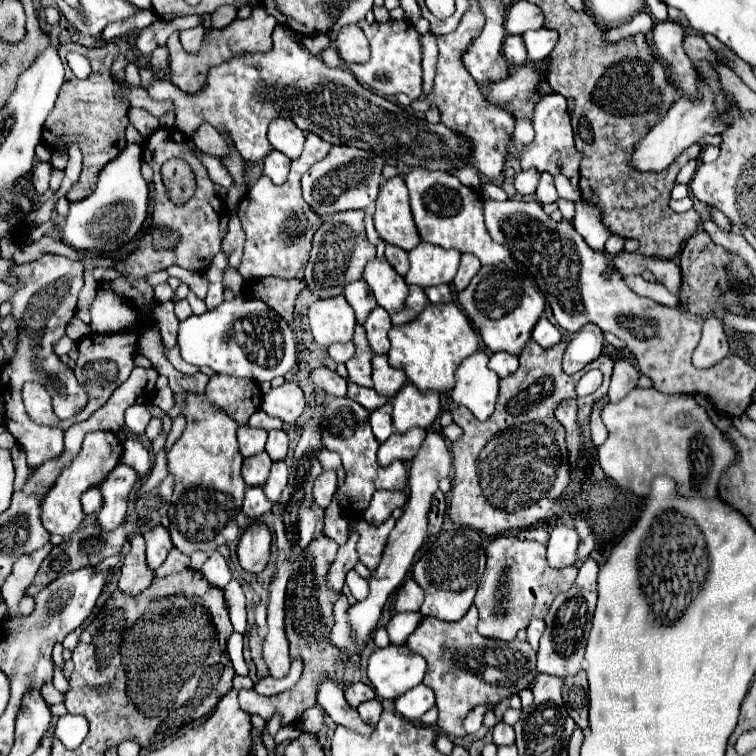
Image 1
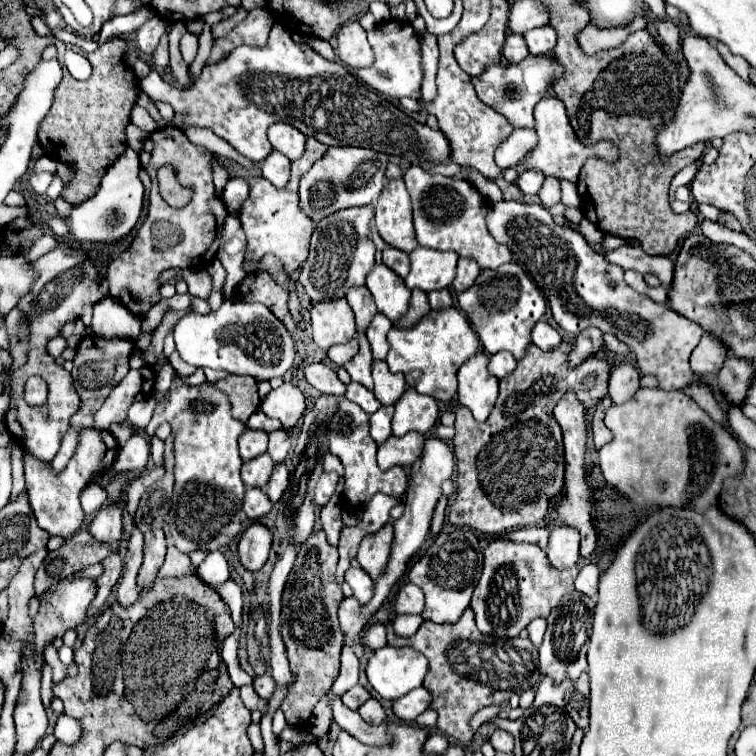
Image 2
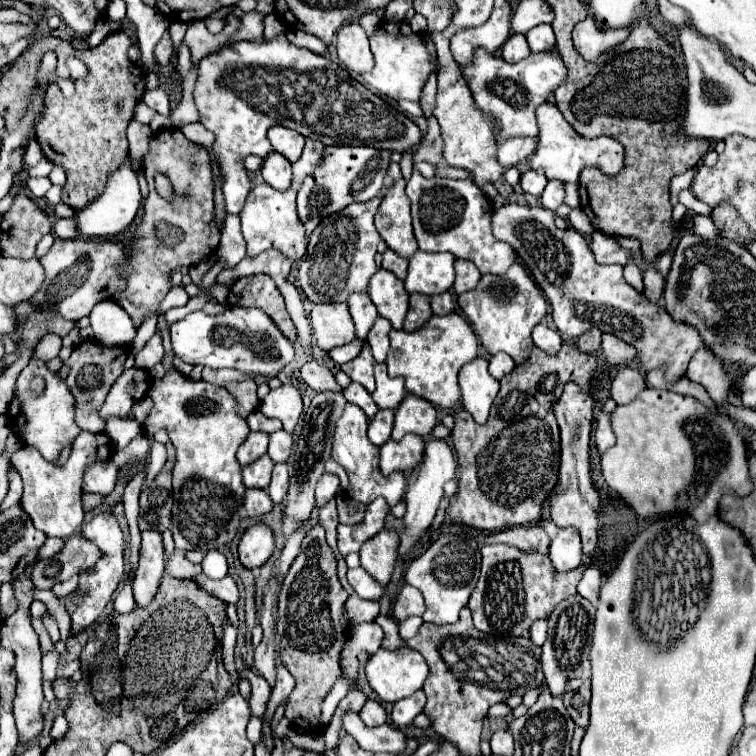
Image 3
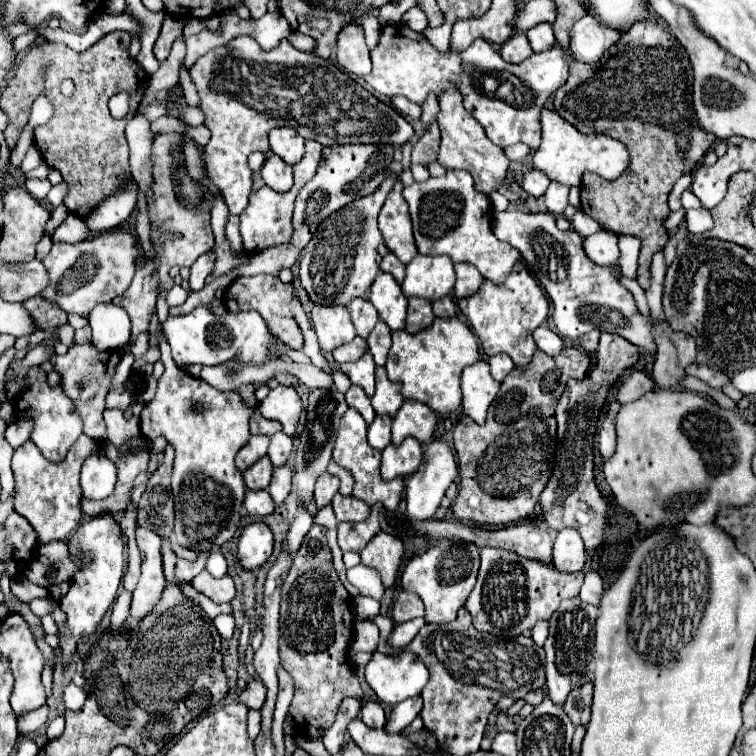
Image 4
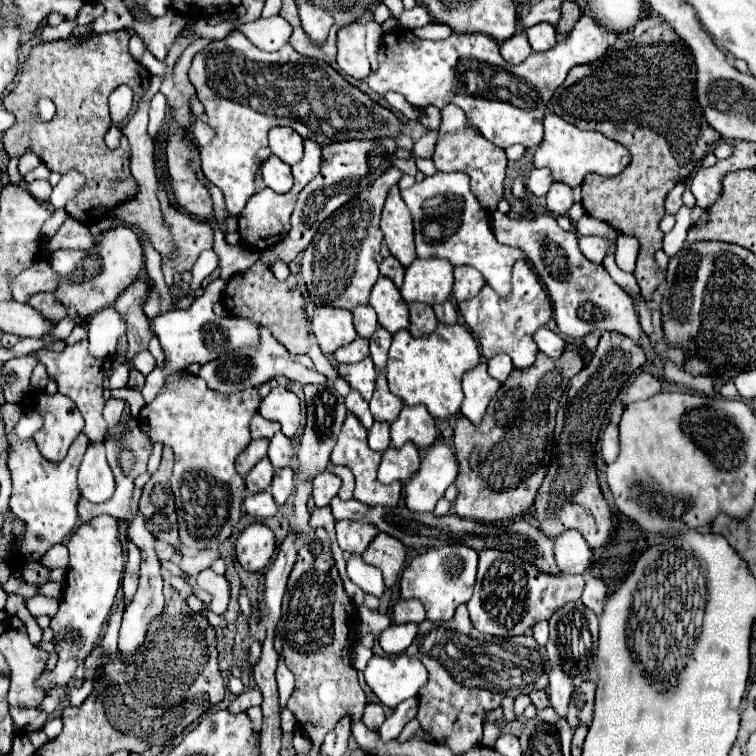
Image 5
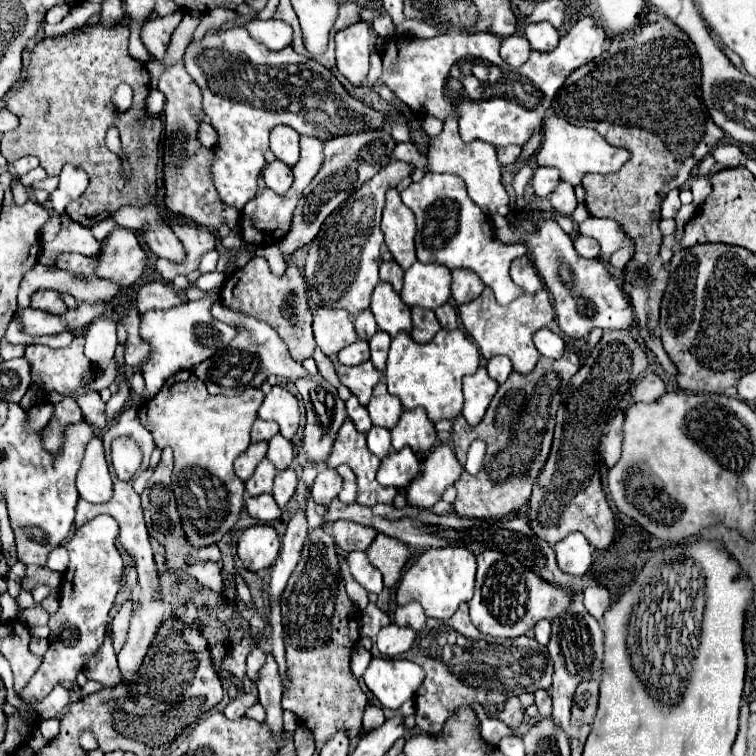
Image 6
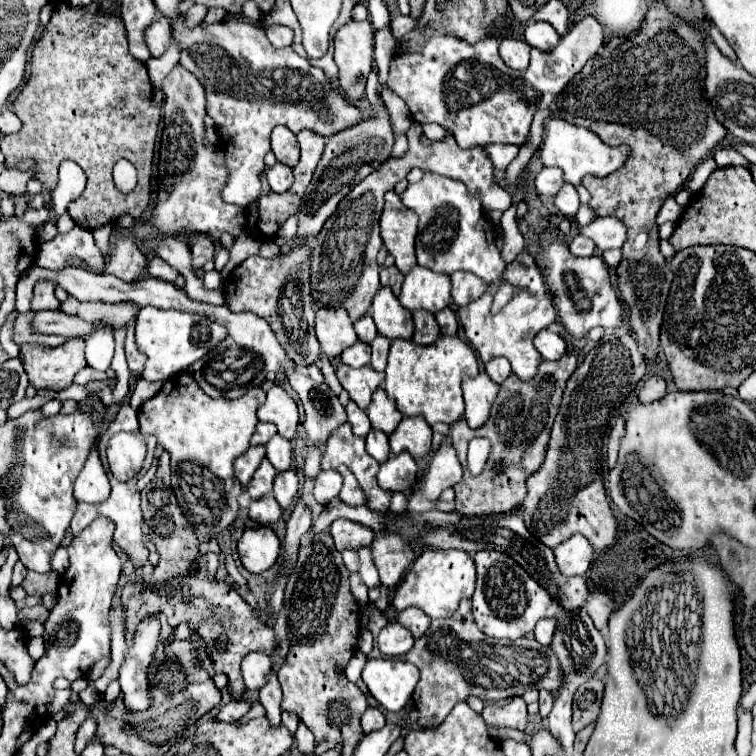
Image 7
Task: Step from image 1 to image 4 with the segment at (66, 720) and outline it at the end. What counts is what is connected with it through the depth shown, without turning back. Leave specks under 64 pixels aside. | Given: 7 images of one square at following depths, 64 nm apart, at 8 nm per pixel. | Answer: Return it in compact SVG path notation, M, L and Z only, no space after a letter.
M58 716L49 723L46 735L49 740L58 738L64 732L64 716Z

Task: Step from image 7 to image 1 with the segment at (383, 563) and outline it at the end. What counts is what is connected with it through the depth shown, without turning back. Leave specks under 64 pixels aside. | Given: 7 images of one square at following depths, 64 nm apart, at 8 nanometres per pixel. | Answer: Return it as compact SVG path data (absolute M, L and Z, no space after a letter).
M392 516L386 522L382 522L380 526L368 524L364 520L348 522L348 530L358 534L358 556L360 556L360 562L364 566L368 566L370 570L374 570L378 566L382 550L384 550L384 544L386 544L388 534L394 528L394 524L396 524L396 520Z

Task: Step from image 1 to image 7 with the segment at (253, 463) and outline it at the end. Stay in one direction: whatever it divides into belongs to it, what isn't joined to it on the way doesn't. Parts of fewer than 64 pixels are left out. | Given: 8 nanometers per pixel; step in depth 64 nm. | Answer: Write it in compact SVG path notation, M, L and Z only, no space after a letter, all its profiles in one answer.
M264 458L262 464L258 466L258 470L254 472L252 480L248 482L246 490L250 492L250 496L256 500L256 498L262 498L266 494L272 492L272 482L274 482L274 476L276 476L276 468Z

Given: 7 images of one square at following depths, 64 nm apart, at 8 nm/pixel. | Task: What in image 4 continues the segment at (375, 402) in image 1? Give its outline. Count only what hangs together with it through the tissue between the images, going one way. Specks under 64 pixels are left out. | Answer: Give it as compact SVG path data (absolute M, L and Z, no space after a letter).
M350 386L350 390L346 392L346 402L348 402L348 406L356 408L364 416L364 420L368 424L372 424L376 412L374 412L374 408L370 404L370 398L366 396L366 392L360 386Z

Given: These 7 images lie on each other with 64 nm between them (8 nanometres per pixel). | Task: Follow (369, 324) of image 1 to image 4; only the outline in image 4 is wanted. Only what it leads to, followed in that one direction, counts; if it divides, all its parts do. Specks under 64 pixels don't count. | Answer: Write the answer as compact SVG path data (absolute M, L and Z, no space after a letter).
M380 320L368 336L368 348L378 366L386 364L386 356L390 350L390 328Z

